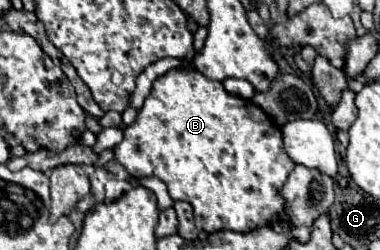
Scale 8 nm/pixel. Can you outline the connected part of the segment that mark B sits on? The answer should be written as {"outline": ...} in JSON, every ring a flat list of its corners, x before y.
{"outline":[[173,68,153,82,137,122,125,128,125,138,115,148,115,160,135,178,155,176,163,180,173,200,187,200,193,206,195,220,205,232,249,232,265,224,277,224,277,230,289,228,285,200,279,190,295,162,283,148,281,130,255,102,229,94,221,82,209,80,197,70]]}

